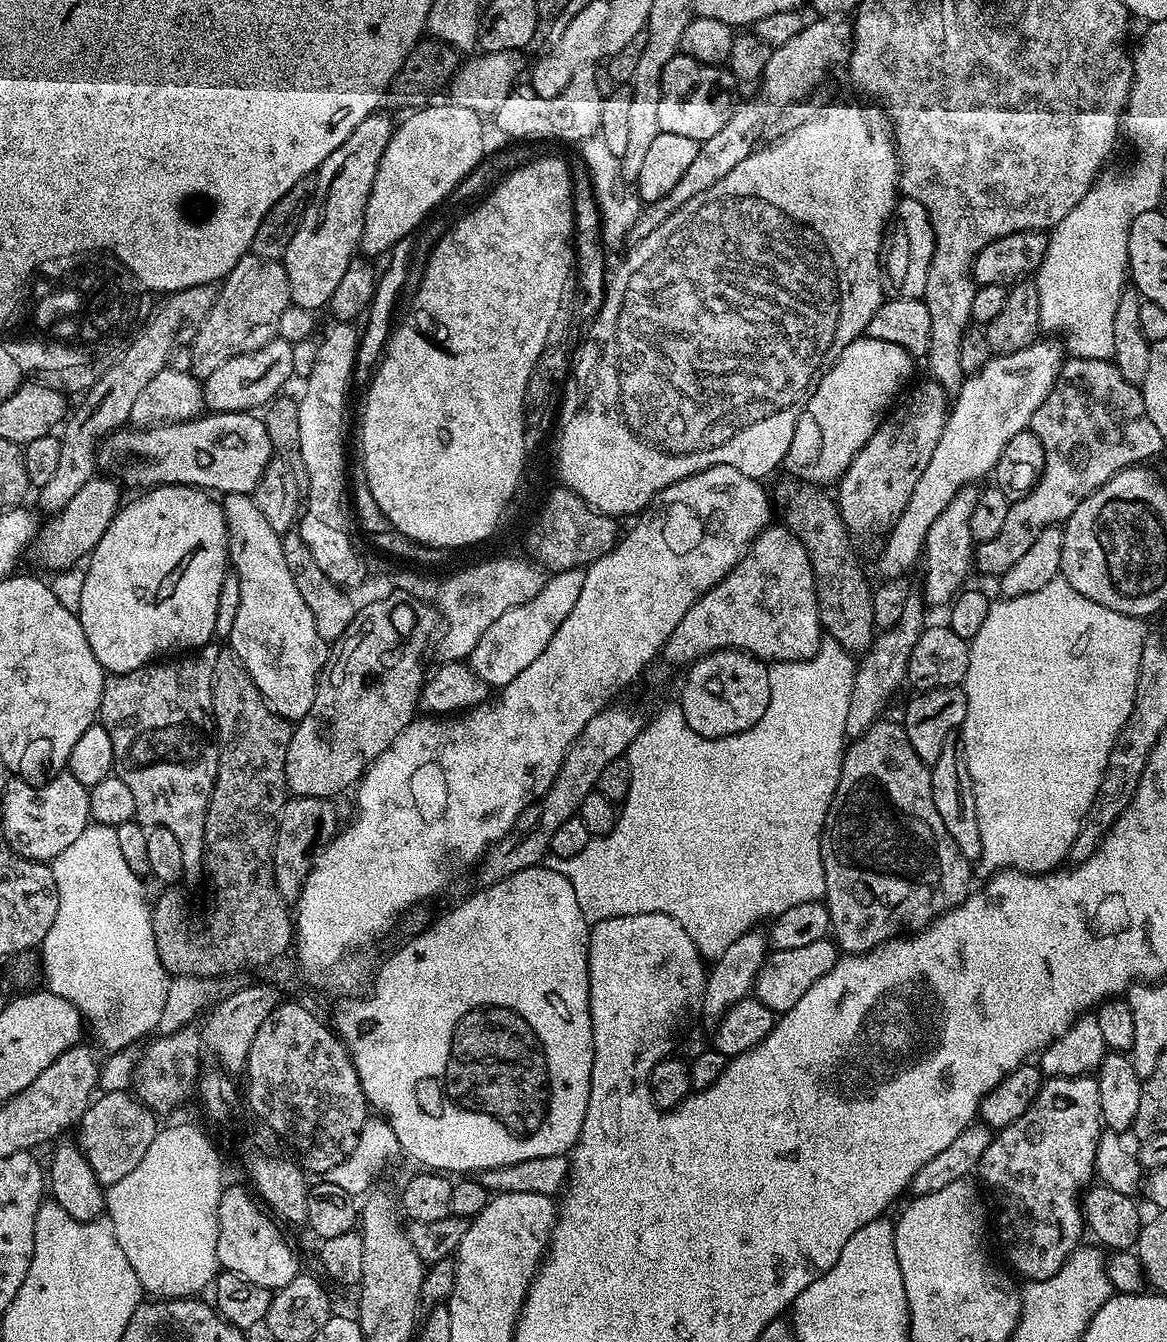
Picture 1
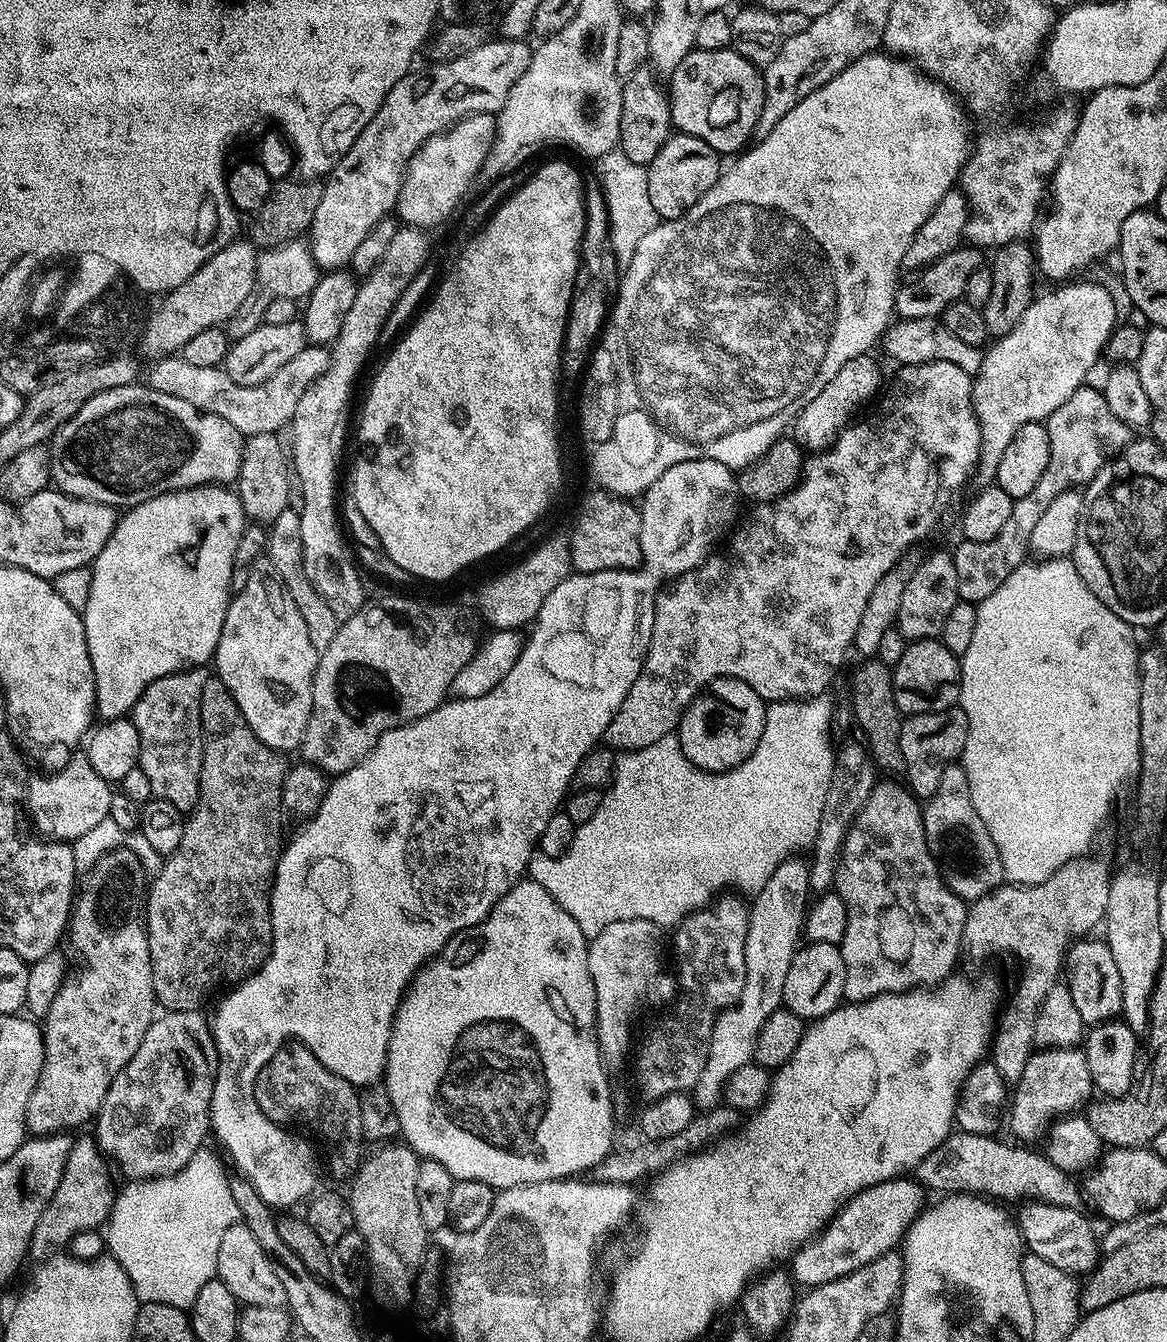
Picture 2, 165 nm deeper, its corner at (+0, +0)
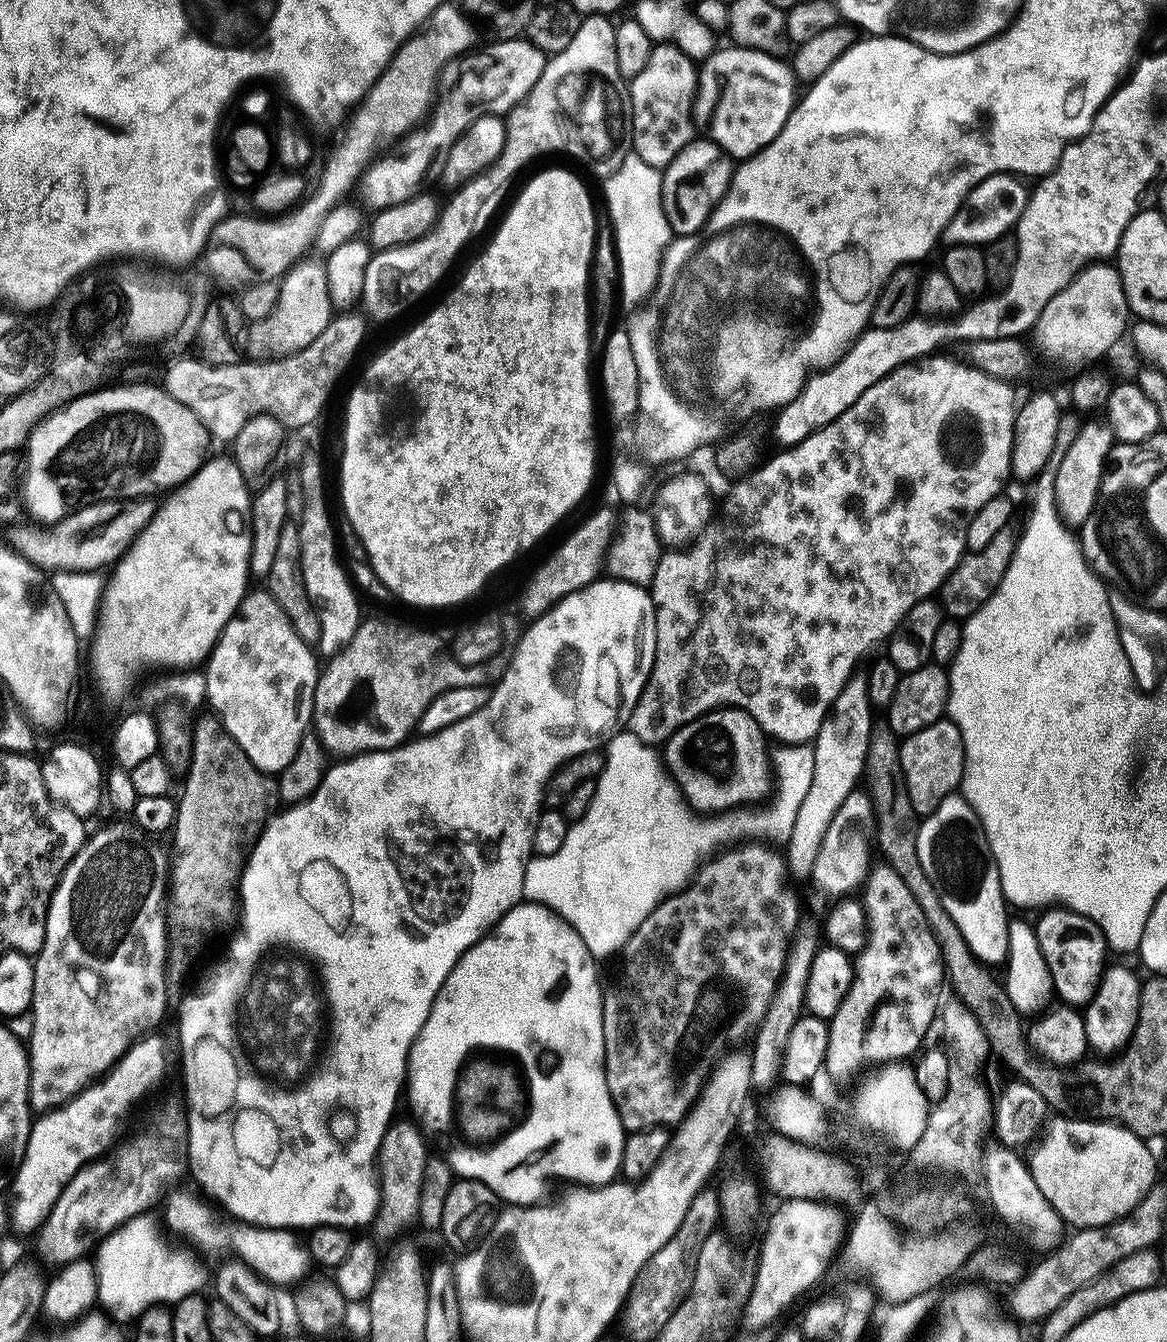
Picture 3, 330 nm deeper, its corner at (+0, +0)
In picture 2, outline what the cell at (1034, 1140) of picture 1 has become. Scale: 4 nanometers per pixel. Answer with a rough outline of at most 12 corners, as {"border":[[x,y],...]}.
{"border":[[1083,1047],[1033,1051],[1010,1096],[1036,1142],[1093,1095]]}

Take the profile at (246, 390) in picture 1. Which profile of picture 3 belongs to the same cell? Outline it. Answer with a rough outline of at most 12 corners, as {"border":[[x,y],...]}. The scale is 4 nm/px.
{"border":[[324,260],[285,272],[247,355],[306,350],[332,321]]}

